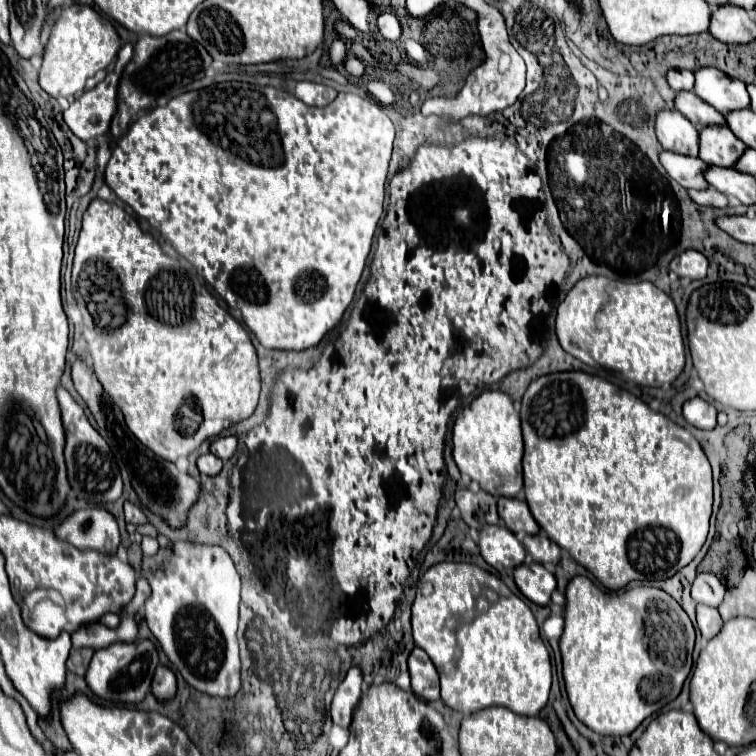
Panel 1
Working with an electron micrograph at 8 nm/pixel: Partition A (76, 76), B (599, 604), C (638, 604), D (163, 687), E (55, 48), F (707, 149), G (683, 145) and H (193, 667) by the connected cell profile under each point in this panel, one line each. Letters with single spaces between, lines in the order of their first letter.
A E
B C
D
F
G
H

